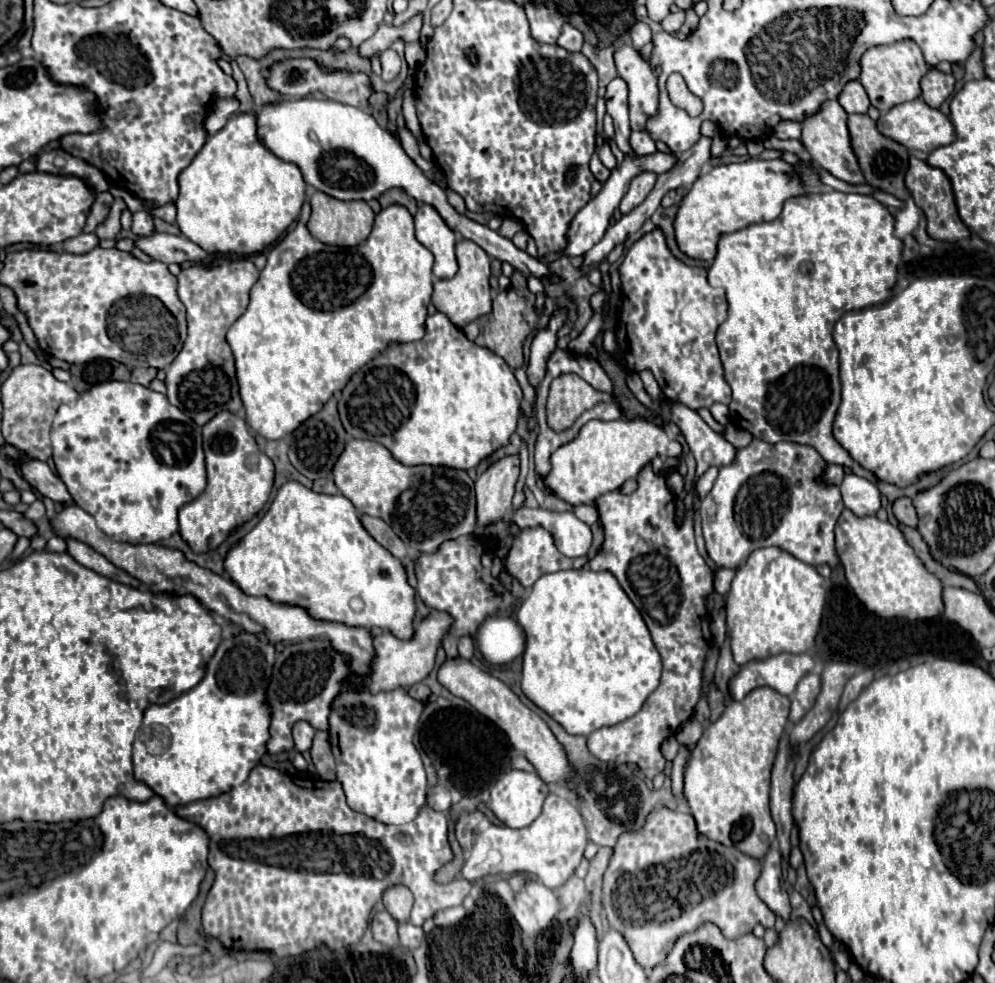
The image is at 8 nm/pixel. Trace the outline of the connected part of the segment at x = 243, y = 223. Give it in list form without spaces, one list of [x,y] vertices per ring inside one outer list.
[[[233,114],[229,122],[213,136],[207,138],[193,162],[179,174],[179,198],[177,198],[177,226],[181,234],[199,244],[209,254],[237,254],[251,256],[261,254],[297,220],[301,204],[305,200],[305,188],[301,170],[277,158],[257,140],[257,126],[253,114]]]

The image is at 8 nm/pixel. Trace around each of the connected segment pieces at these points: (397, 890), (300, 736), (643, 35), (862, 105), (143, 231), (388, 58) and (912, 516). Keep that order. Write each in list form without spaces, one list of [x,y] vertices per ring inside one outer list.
[[[399,884],[399,886],[391,886],[385,890],[383,894],[383,904],[385,910],[397,920],[397,922],[407,922],[409,920],[409,912],[413,908],[413,894],[407,886]]]
[[[297,722],[293,726],[293,740],[295,740],[295,748],[299,752],[305,752],[311,748],[311,742],[313,742],[313,734],[315,734],[315,728],[311,728],[311,724],[307,722]]]
[[[645,22],[633,24],[633,28],[629,30],[629,34],[631,34],[631,40],[633,40],[635,48],[641,48],[641,46],[645,46],[645,44],[651,42],[651,28]]]
[[[853,80],[849,82],[841,96],[839,96],[839,104],[845,108],[847,114],[867,114],[867,108],[869,108],[869,96],[865,92],[865,88],[861,86],[861,82]]]
[[[135,212],[133,214],[133,234],[139,236],[139,238],[147,238],[147,236],[153,236],[155,234],[155,222],[153,222],[153,216],[149,212]]]
[[[389,48],[389,50],[385,50],[385,52],[381,54],[381,66],[383,66],[383,74],[381,74],[381,78],[389,82],[389,80],[393,80],[393,78],[399,74],[401,60],[399,60],[399,56]]]
[[[899,498],[895,504],[893,504],[893,512],[897,516],[897,520],[901,524],[907,524],[909,528],[917,528],[919,524],[919,516],[915,512],[915,506],[911,502],[911,498]]]

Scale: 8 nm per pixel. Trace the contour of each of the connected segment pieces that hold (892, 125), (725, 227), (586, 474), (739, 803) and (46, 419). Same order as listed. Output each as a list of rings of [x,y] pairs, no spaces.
[[[921,98],[893,106],[887,114],[883,114],[879,118],[877,124],[879,124],[881,134],[885,134],[885,136],[893,138],[895,142],[907,146],[909,150],[921,150],[925,154],[933,152],[935,148],[947,146],[955,140],[955,128],[951,124],[951,120],[941,110],[935,110],[929,104],[925,104],[925,100],[921,100]]]
[[[745,160],[725,166],[715,166],[705,176],[699,176],[691,190],[679,204],[675,218],[675,236],[679,248],[699,260],[713,260],[721,234],[737,232],[749,224],[771,222],[783,210],[785,200],[807,194],[807,188],[799,184],[795,166],[785,160]]]
[[[643,418],[635,420],[613,420],[613,422],[603,422],[603,420],[589,420],[579,436],[571,440],[569,444],[561,446],[557,452],[551,456],[551,472],[543,480],[549,490],[555,492],[557,498],[569,502],[571,506],[579,504],[591,504],[599,496],[619,490],[623,482],[629,478],[637,478],[639,472],[651,464],[657,456],[661,458],[677,458],[680,460],[679,471],[687,475],[687,468],[683,466],[681,459],[682,447],[677,440],[669,438],[667,432]]]
[[[773,688],[751,690],[743,700],[727,704],[719,720],[705,728],[685,768],[683,796],[699,832],[757,860],[775,840],[775,824],[769,814],[769,776],[787,716],[787,696]]]
[[[21,364],[1,386],[1,402],[3,402],[3,438],[7,444],[17,448],[29,460],[47,462],[51,458],[51,442],[49,430],[55,418],[55,412],[61,404],[71,404],[79,398],[79,392],[59,382],[51,370],[37,364]]]

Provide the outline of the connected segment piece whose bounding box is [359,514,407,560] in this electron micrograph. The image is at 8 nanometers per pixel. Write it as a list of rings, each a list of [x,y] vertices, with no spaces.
[[[363,514],[359,520],[361,520],[363,528],[365,528],[383,548],[387,548],[395,558],[403,560],[403,558],[407,556],[405,544],[401,542],[401,538],[399,538],[383,520],[379,520],[379,518],[375,518],[375,516],[367,516],[367,514]]]

